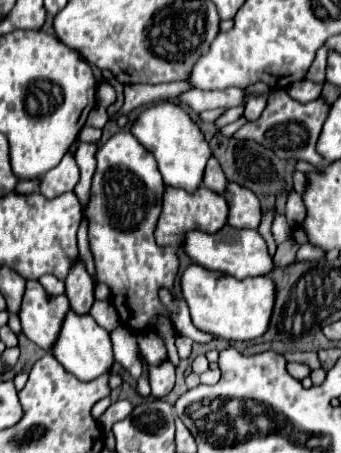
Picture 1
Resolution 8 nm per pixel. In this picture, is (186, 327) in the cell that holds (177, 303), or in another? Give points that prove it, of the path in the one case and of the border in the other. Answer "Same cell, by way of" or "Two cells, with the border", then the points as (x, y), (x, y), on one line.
Same cell, by way of (183, 315)

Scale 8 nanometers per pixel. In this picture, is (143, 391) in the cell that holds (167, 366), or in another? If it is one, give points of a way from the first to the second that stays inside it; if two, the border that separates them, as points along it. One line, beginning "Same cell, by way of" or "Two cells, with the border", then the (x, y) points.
Two cells, with the border (148, 364), (147, 368), (149, 368), (149, 370), (147, 370), (147, 378), (149, 378), (149, 386), (151, 386), (151, 398)

